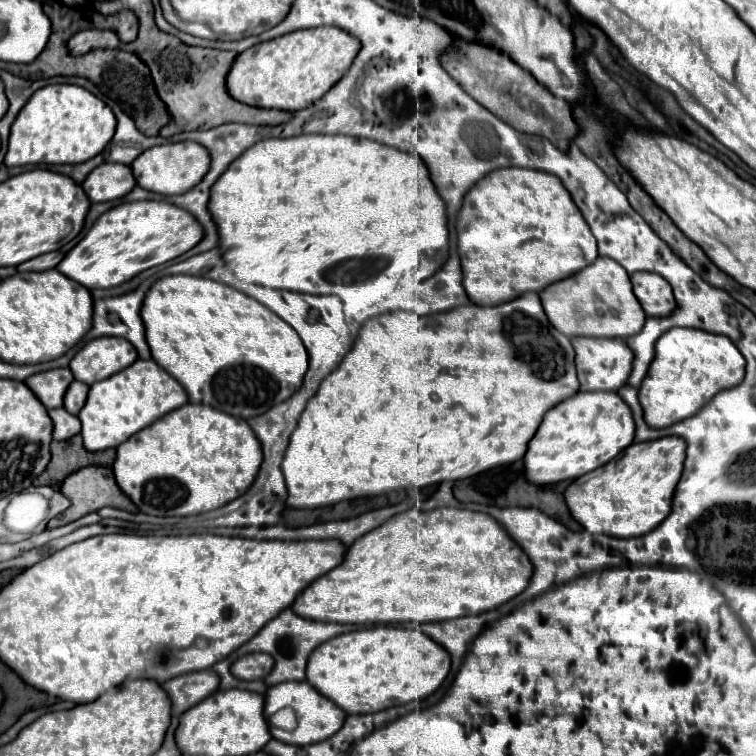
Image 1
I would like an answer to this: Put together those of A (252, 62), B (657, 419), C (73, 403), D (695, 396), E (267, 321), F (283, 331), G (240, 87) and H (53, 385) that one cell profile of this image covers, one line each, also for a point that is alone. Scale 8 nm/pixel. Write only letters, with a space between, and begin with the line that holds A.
A G
B D
C
E F
H

